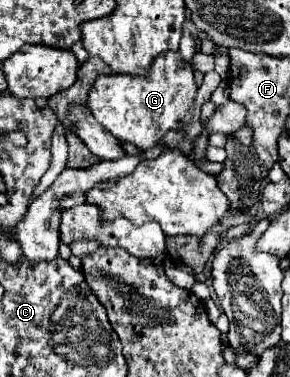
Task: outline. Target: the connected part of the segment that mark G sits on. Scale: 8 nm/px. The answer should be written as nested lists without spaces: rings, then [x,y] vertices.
[[[162,52],[154,60],[148,76],[100,76],[88,94],[88,108],[112,136],[130,142],[140,150],[148,150],[156,146],[168,130],[188,122],[194,98],[196,82],[192,66],[182,60],[180,52]]]

